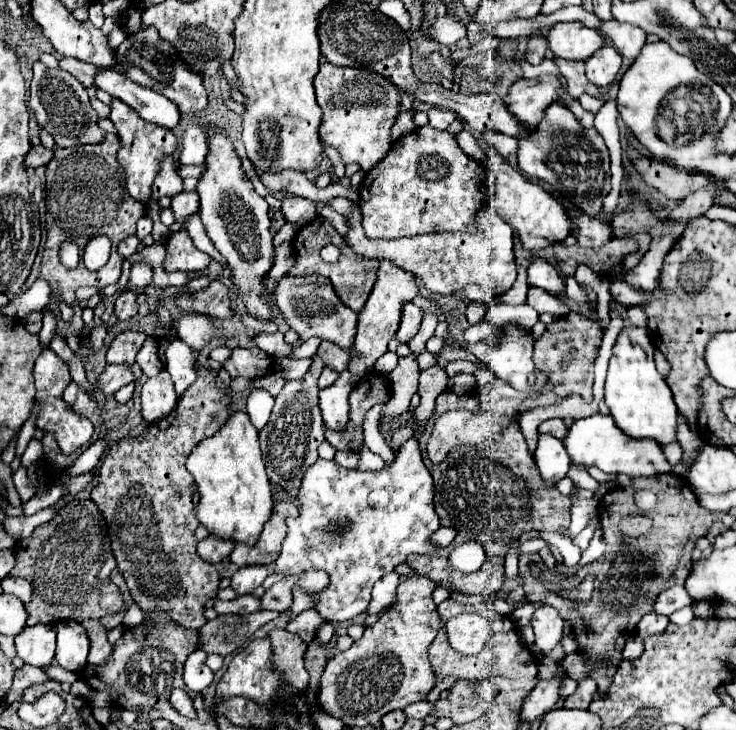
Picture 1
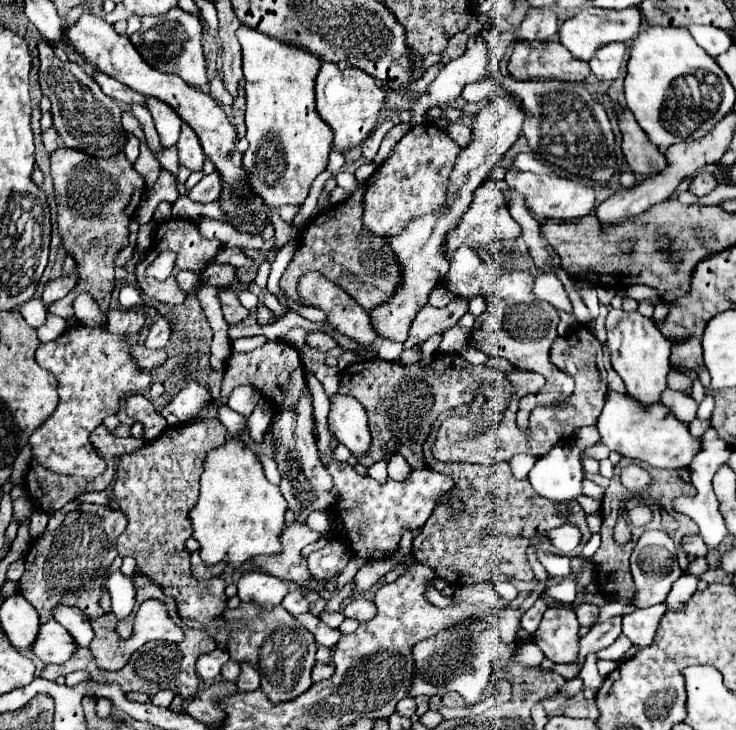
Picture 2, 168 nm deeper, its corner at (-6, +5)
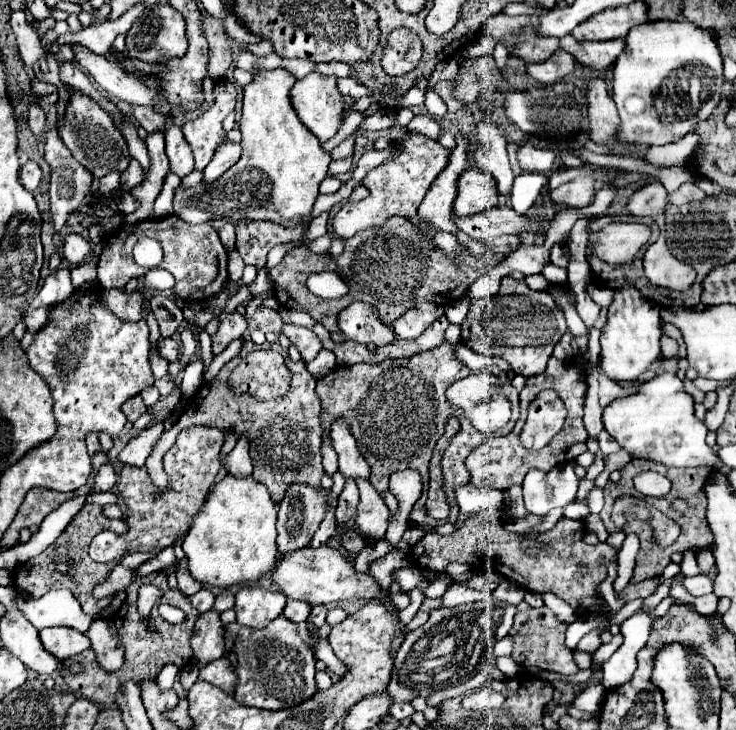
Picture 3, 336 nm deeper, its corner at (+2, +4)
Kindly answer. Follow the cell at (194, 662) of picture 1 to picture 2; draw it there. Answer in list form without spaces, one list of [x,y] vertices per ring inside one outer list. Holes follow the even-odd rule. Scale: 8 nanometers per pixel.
[[[217,647],[215,651],[201,655],[197,661],[197,675],[201,681],[213,681],[219,677],[221,667],[229,661],[229,653],[223,647]]]

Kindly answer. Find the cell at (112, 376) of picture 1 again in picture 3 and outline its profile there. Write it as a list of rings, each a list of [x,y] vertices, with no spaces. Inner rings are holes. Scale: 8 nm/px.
[[[159,338],[157,342],[157,350],[163,358],[167,358],[169,362],[175,362],[179,356],[179,344],[175,338]]]

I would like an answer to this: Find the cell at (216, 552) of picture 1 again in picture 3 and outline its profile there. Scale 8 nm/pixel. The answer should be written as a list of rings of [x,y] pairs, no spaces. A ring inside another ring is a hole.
[[[183,558],[179,564],[177,564],[177,580],[179,580],[179,588],[185,596],[191,596],[195,592],[199,592],[203,588],[201,582],[197,582],[189,570],[187,570],[187,558]]]

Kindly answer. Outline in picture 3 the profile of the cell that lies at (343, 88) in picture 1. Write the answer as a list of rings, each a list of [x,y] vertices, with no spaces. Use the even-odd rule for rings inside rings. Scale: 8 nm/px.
[[[311,72],[305,78],[297,80],[295,86],[291,88],[291,102],[293,108],[299,114],[299,120],[321,140],[327,142],[331,140],[343,126],[345,114],[347,114],[347,106],[343,102],[341,92],[337,90],[337,78],[333,76],[323,76],[319,72]]]

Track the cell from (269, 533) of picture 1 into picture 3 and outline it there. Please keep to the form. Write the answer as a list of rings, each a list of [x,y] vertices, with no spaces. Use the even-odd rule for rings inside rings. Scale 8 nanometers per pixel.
[[[321,546],[321,548],[299,548],[283,554],[277,560],[277,566],[271,572],[271,580],[281,588],[287,598],[303,600],[311,606],[315,604],[331,604],[347,598],[379,598],[385,604],[391,604],[387,594],[379,588],[379,584],[369,574],[357,574],[353,566],[333,548]]]

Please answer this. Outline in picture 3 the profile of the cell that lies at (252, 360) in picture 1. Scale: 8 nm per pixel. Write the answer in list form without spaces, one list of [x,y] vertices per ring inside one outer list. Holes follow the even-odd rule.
[[[251,340],[245,342],[243,352],[239,356],[235,356],[231,362],[227,362],[219,374],[203,384],[197,394],[193,394],[193,398],[187,400],[183,414],[177,418],[177,422],[173,424],[171,430],[163,432],[163,436],[157,440],[151,456],[147,458],[147,470],[149,476],[153,478],[153,482],[157,482],[159,488],[169,486],[169,478],[165,478],[163,474],[163,442],[175,442],[177,434],[191,426],[191,424],[203,424],[203,426],[215,426],[219,430],[227,430],[227,428],[235,428],[239,436],[249,436],[251,442],[251,458],[253,458],[253,478],[263,482],[271,494],[271,498],[275,502],[279,502],[285,496],[285,488],[291,482],[309,482],[313,486],[321,486],[321,476],[323,476],[323,466],[321,466],[321,424],[319,412],[321,412],[321,400],[317,396],[307,396],[305,402],[301,402],[303,398],[297,398],[297,372],[307,372],[303,368],[303,362],[293,362],[289,356],[285,356],[285,364],[291,372],[291,388],[285,396],[279,396],[275,400],[269,402],[261,402],[251,394],[237,394],[231,390],[229,386],[229,376],[233,372],[233,368],[249,354],[255,350],[271,350],[277,348],[277,344],[253,344]]]

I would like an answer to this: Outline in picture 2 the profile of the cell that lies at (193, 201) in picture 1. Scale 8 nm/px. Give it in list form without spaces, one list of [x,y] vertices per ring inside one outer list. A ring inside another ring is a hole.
[[[217,171],[205,175],[191,191],[189,191],[189,199],[191,201],[199,201],[199,203],[211,203],[217,201],[221,193],[221,175]]]

